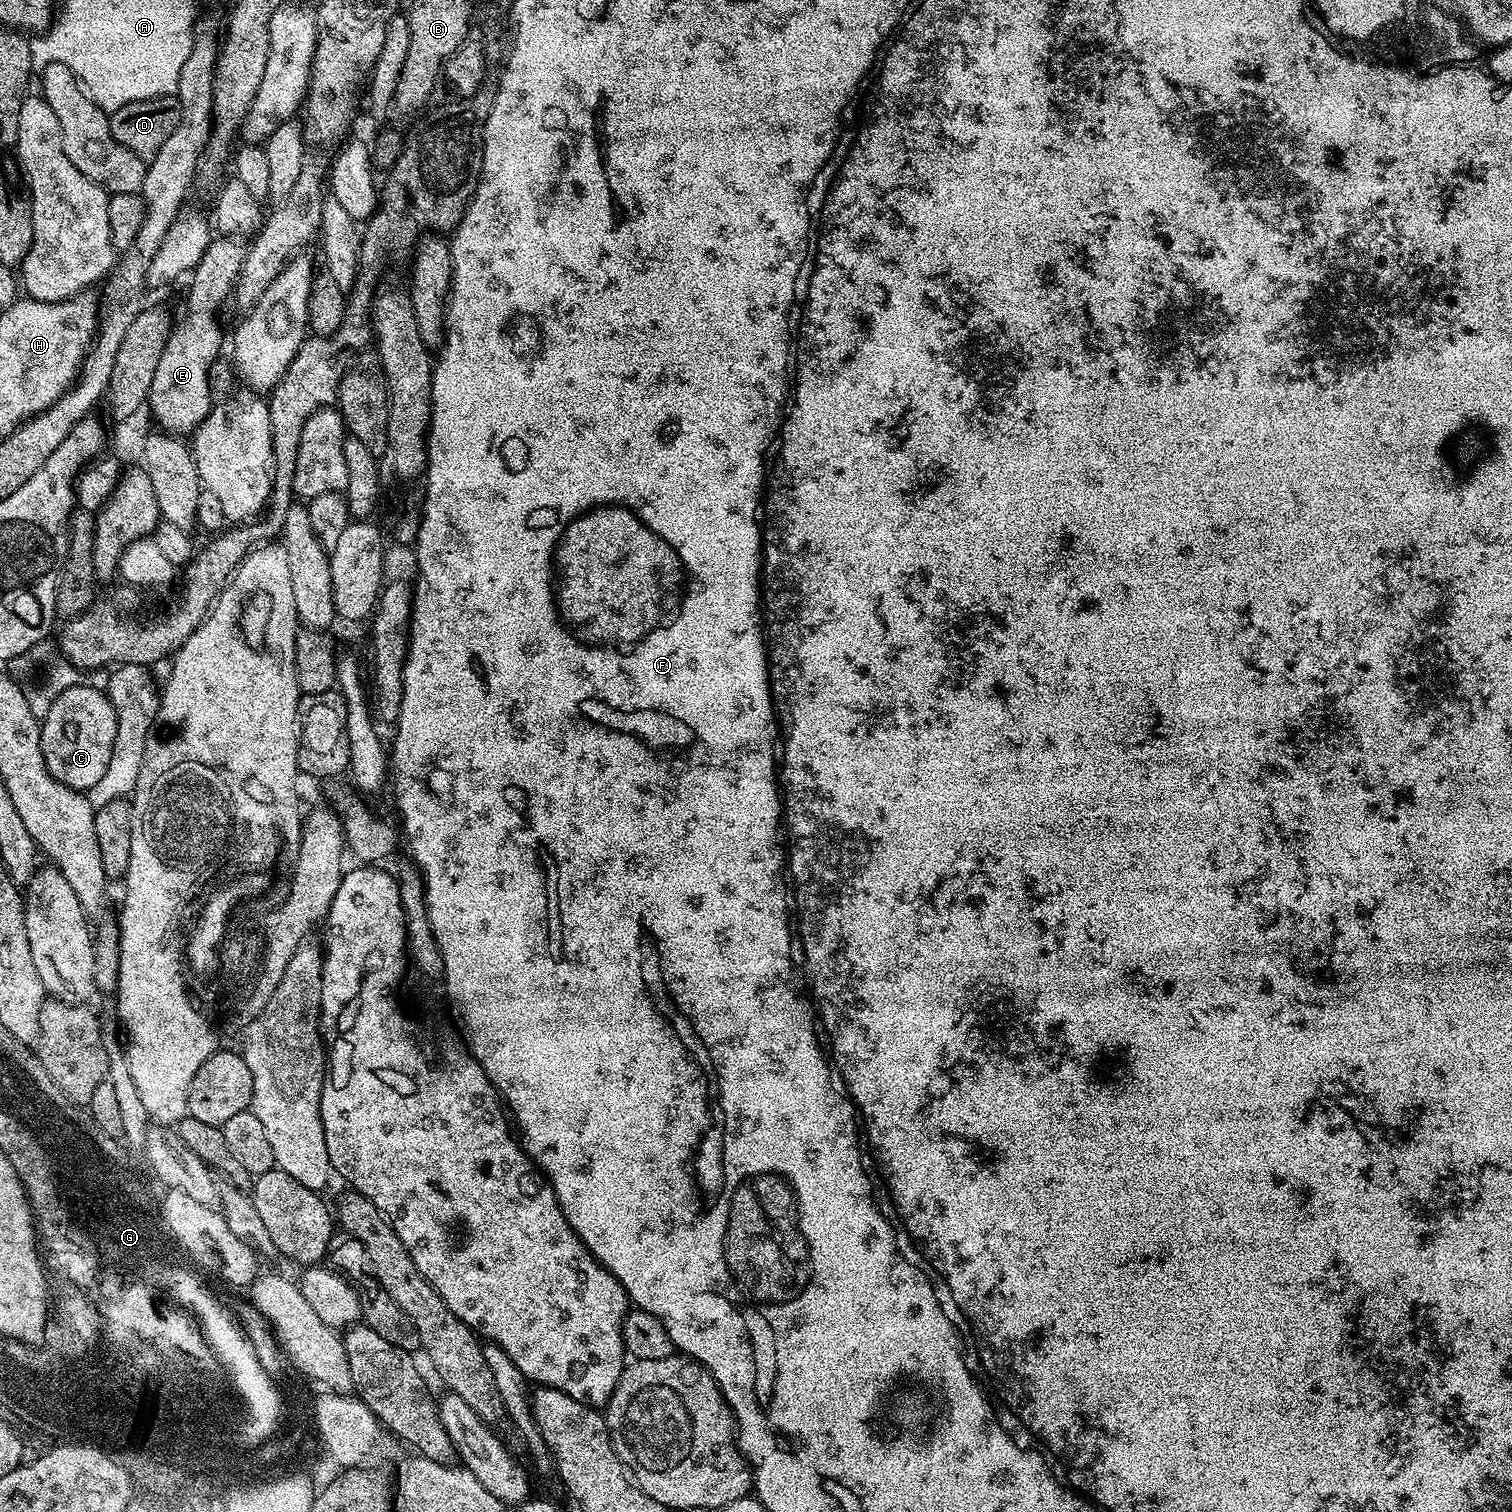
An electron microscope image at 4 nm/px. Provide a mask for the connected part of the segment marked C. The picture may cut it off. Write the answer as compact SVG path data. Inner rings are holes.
M83 682L58 694L40 725L42 758L48 772L60 784L82 793L95 786L106 773L116 726L114 706L106 699L105 693L99 687L87 686Z

